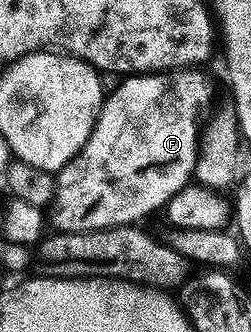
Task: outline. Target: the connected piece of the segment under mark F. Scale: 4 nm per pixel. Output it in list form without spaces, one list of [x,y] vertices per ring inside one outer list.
[[[190,65],[188,67],[178,67],[177,70],[130,75],[122,78],[118,82],[121,84],[114,91],[110,90],[106,94],[105,102],[102,103],[101,111],[97,115],[97,124],[93,126],[91,137],[85,142],[79,154],[66,167],[56,172],[57,196],[51,204],[51,212],[53,211],[53,221],[51,217],[51,223],[54,223],[54,228],[57,231],[62,231],[65,227],[88,227],[90,231],[94,231],[104,227],[124,227],[136,224],[141,221],[137,219],[143,218],[144,215],[149,215],[152,211],[160,212],[169,199],[175,197],[175,193],[179,193],[183,188],[190,186],[198,156],[199,130],[197,131],[197,122],[201,119],[201,110],[208,105],[209,98],[213,95],[213,83],[201,71],[204,70]]]

